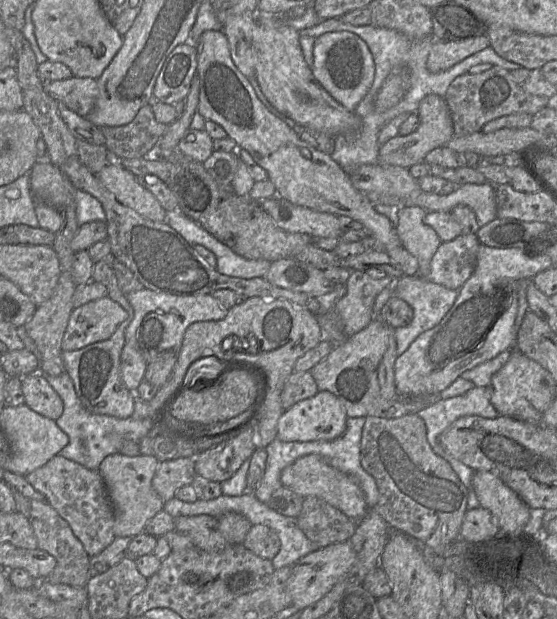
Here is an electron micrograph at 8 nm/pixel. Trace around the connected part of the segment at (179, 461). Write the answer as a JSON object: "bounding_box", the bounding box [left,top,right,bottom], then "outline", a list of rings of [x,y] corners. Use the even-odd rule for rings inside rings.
{"bounding_box":[152,457,195,502],"outline":[[[181,457],[160,462],[152,479],[152,486],[166,502],[174,498],[179,488],[191,485],[195,478],[195,459]]]}

